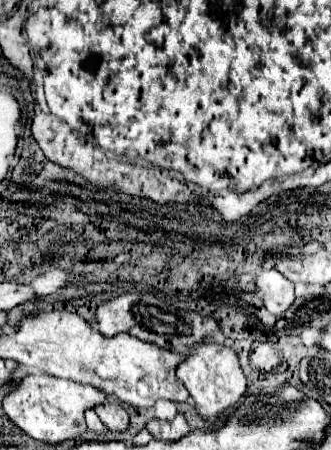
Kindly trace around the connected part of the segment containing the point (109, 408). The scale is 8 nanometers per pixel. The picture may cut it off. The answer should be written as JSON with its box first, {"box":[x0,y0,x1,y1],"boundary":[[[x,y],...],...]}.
{"box":[95,403,129,431],"boundary":[[[119,403],[99,405],[99,407],[95,407],[95,413],[107,425],[109,431],[127,431],[127,427],[129,427],[129,415]]]}

